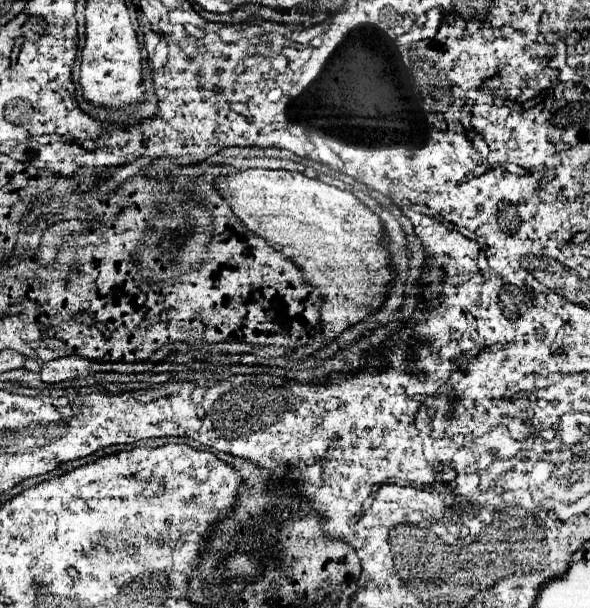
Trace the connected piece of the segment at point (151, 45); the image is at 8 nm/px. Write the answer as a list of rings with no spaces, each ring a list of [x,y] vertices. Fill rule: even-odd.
[[[151,26],[149,30],[144,33],[144,40],[145,40],[145,48],[148,51],[149,56],[153,56],[155,53],[155,49],[157,44],[164,38],[162,35],[158,34],[159,31],[151,30]],[[152,32],[152,33],[147,33]]]

